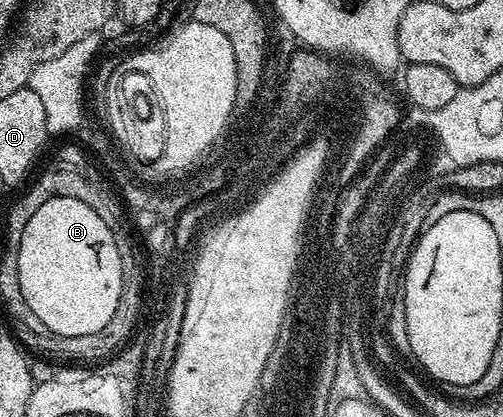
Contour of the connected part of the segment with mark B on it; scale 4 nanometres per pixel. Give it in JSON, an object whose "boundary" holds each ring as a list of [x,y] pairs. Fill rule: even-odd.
{"boundary":[[[52,198],[28,218],[18,251],[18,277],[24,302],[44,322],[47,333],[57,336],[83,336],[96,334],[100,326],[108,326],[108,318],[116,314],[122,293],[122,263],[112,230],[84,202],[76,198]]]}

